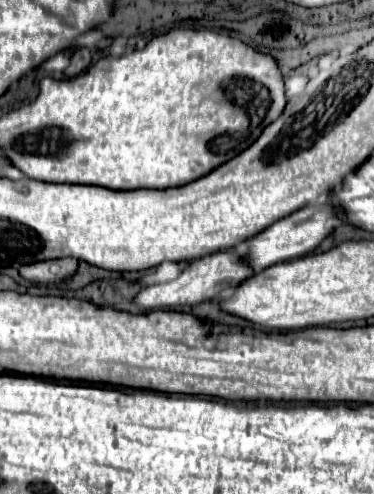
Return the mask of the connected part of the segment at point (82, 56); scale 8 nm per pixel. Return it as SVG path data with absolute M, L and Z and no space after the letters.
M76 49L76 53L72 55L72 63L70 63L70 67L64 71L64 75L66 75L66 77L74 77L74 75L82 73L88 65L90 65L90 51L88 51L88 49Z

